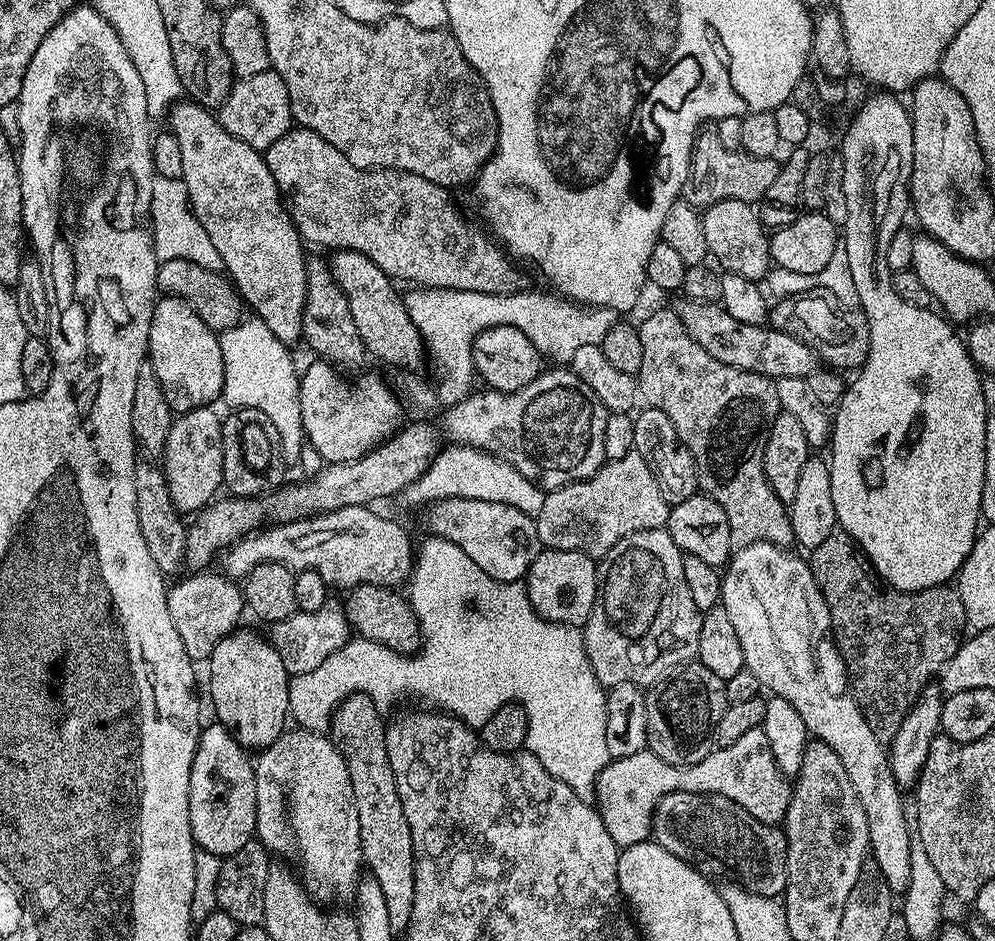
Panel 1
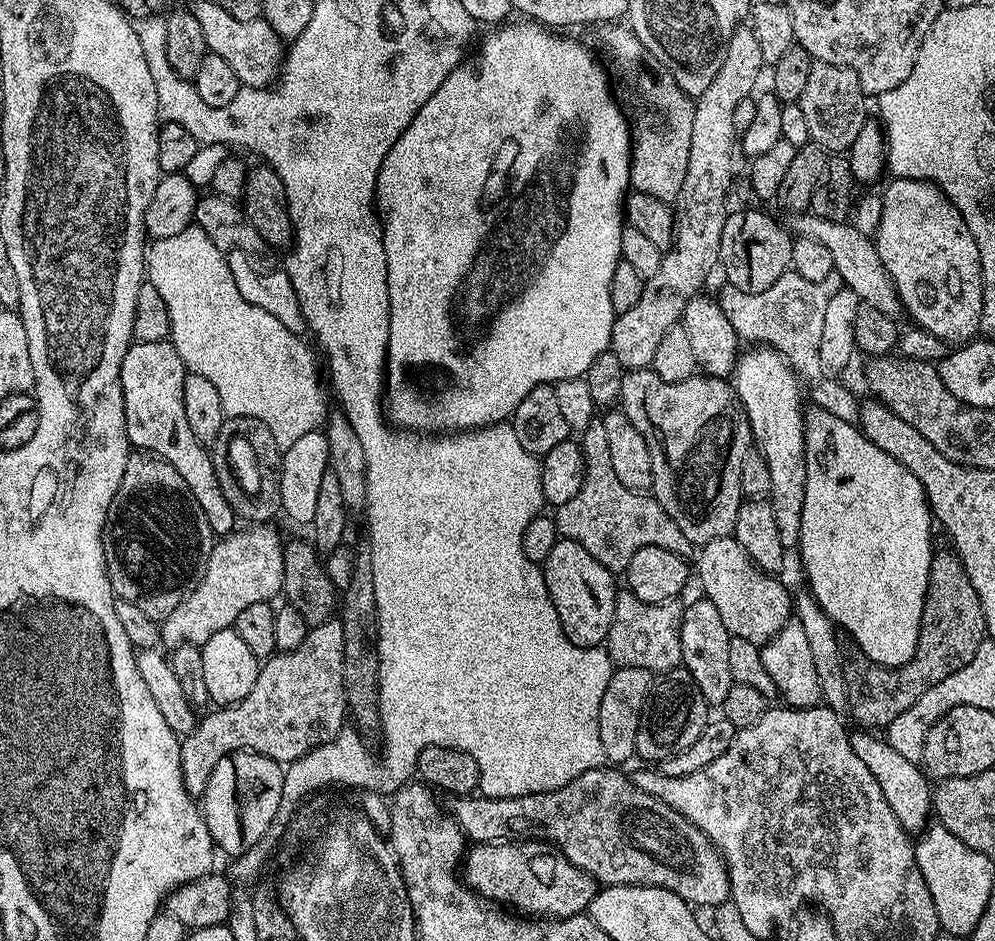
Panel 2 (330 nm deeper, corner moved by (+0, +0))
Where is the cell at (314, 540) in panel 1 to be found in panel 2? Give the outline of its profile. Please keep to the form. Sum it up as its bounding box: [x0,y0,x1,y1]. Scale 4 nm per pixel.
[160,526,285,649]

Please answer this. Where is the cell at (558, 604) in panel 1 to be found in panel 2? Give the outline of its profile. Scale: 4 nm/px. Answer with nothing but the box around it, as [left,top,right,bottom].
[542,539,617,648]

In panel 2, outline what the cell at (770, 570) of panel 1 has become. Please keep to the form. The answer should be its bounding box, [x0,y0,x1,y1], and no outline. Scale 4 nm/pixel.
[694,536,794,646]

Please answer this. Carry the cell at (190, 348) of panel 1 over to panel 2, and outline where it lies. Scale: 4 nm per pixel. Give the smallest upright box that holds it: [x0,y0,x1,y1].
[120,340,238,537]

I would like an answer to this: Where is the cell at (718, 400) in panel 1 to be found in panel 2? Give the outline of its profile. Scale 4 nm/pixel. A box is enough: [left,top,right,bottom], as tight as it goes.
[619,367,753,546]

